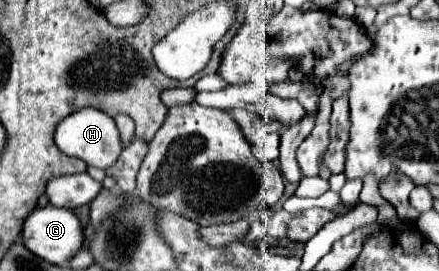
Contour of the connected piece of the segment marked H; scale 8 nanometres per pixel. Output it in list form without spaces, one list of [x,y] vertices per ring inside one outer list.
[[[91,107],[67,115],[57,125],[55,143],[59,145],[59,149],[63,149],[63,153],[79,157],[87,165],[93,165],[99,169],[111,167],[121,153],[121,141],[119,141],[119,131],[115,127],[115,121],[111,117],[107,117],[107,113],[103,113],[99,109],[91,109]]]

